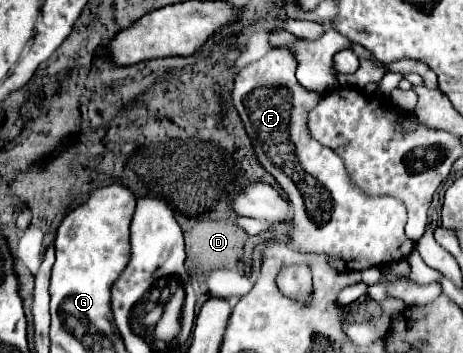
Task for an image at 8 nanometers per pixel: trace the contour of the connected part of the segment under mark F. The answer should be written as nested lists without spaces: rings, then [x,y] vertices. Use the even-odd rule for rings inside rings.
[[[272,47],[266,57],[246,65],[236,73],[232,89],[232,103],[246,127],[246,133],[256,151],[256,159],[276,179],[276,183],[286,193],[286,199],[294,207],[290,231],[292,247],[300,253],[326,255],[330,263],[342,263],[342,267],[346,269],[352,267],[352,261],[360,261],[360,269],[368,269],[380,263],[406,259],[414,247],[414,243],[404,235],[406,207],[394,197],[366,197],[346,175],[342,159],[332,149],[310,139],[306,115],[322,99],[322,93],[306,91],[304,87],[300,87],[294,77],[296,67],[298,61],[288,47]]]

